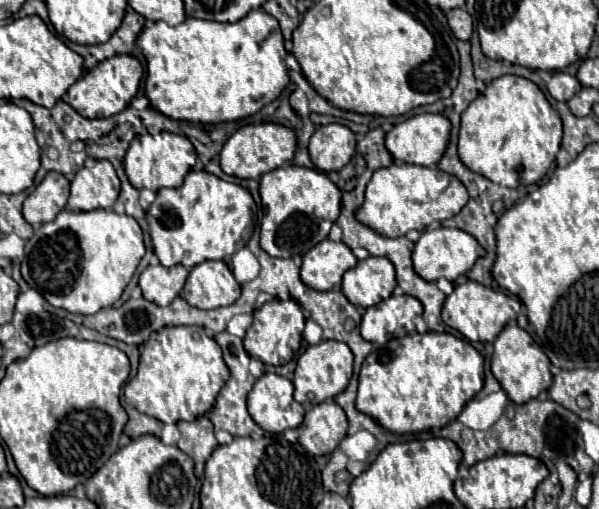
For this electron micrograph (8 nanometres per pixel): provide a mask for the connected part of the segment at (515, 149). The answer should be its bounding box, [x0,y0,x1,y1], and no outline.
[457,75,563,187]

